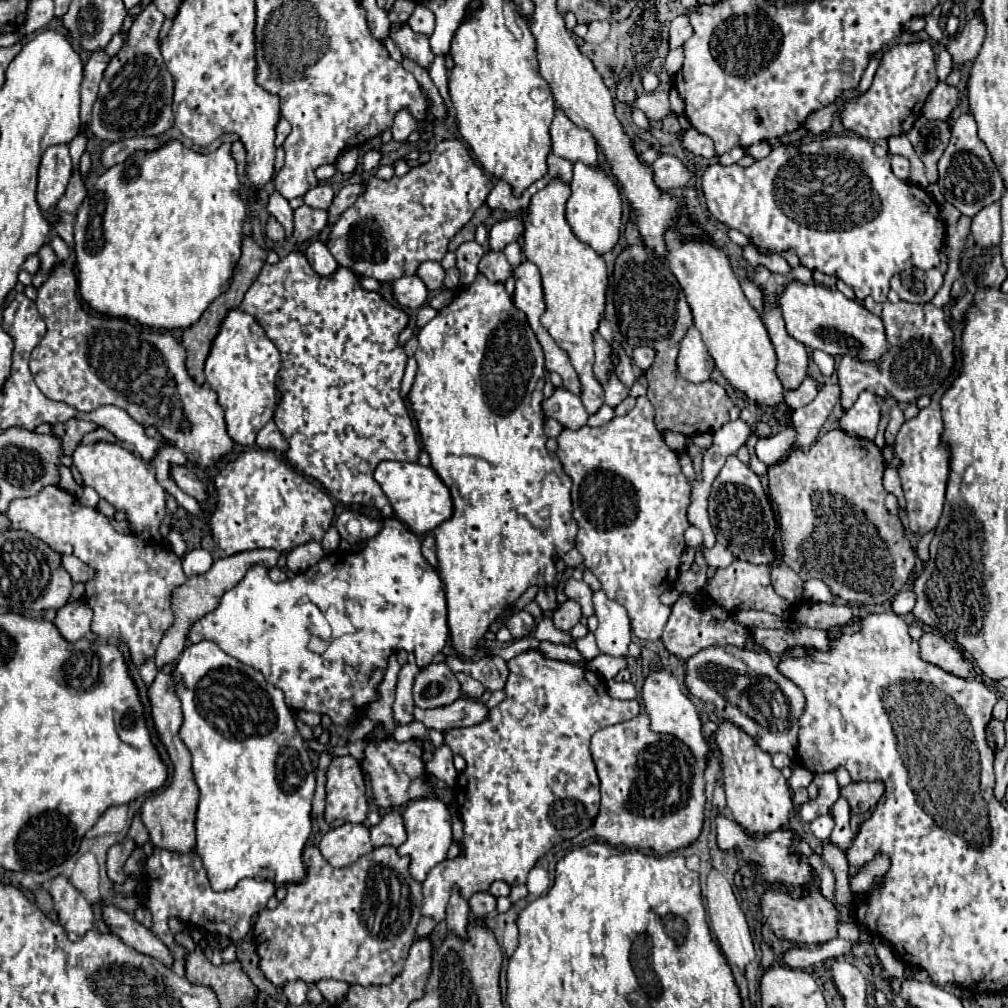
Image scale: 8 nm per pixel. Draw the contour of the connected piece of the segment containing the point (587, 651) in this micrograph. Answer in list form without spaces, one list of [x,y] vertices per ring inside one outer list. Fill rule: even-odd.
[[[588,631],[582,639],[576,639],[576,649],[580,651],[580,655],[582,655],[586,661],[592,661],[594,657],[600,655],[600,649],[596,647],[594,633],[592,633],[592,631]]]

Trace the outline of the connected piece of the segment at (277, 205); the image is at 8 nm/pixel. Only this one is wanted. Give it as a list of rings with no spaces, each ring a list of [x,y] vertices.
[[[274,191],[270,197],[268,197],[268,203],[266,203],[266,209],[270,215],[274,215],[286,229],[286,237],[290,237],[292,229],[294,229],[294,223],[292,223],[292,207],[288,203],[288,199],[284,199],[278,191]]]

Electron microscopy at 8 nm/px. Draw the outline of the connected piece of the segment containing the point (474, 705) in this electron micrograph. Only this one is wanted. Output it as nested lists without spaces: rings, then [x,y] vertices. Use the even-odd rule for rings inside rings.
[[[460,697],[452,705],[442,709],[414,709],[414,719],[424,723],[428,729],[448,731],[452,727],[478,725],[488,719],[488,707],[484,703]]]

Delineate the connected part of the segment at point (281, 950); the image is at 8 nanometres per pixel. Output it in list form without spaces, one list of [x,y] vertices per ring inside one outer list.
[[[308,845],[302,853],[302,861],[306,867],[306,877],[298,883],[288,885],[286,897],[278,903],[276,909],[262,909],[258,913],[258,921],[254,923],[254,939],[256,953],[260,957],[260,971],[266,979],[284,987],[288,981],[306,981],[318,983],[322,979],[338,979],[350,985],[386,985],[402,971],[406,961],[406,953],[414,943],[414,929],[420,921],[420,903],[422,903],[422,887],[408,873],[408,857],[400,857],[394,847],[374,849],[380,853],[372,853],[360,857],[356,863],[334,869],[322,857],[320,849]]]

